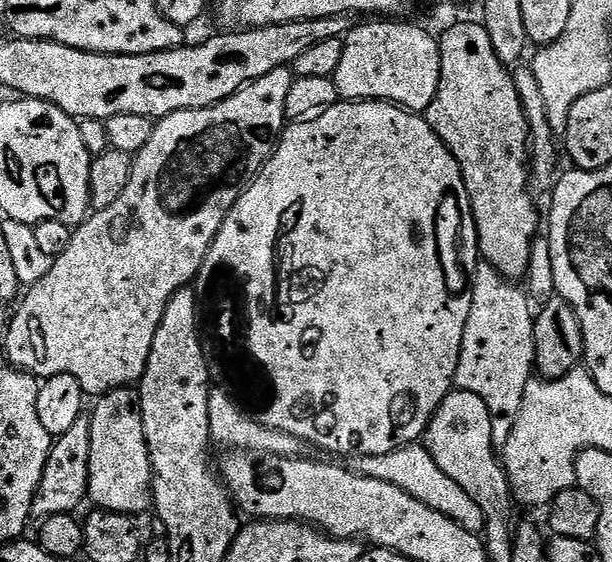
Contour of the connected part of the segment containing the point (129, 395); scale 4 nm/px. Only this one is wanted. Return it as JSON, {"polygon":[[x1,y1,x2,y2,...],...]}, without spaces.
{"polygon":[[134,388,111,389,98,398,91,413,91,459,87,495,90,504,114,513,135,515,151,491,151,456]]}

